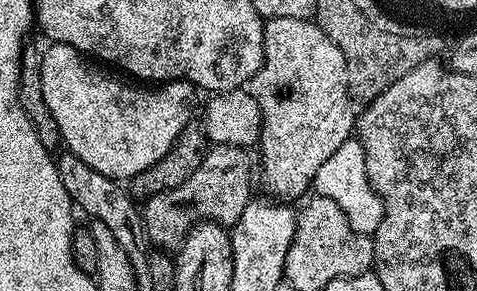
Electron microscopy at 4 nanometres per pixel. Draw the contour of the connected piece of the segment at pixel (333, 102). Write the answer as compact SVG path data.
M273 18L267 20L263 26L263 65L261 70L257 70L257 74L252 78L249 85L249 91L253 98L257 98L257 106L261 110L261 118L263 119L263 129L259 135L257 145L257 160L263 163L263 184L268 188L270 195L279 202L295 202L298 196L306 197L312 191L315 183L315 175L317 170L321 170L321 166L329 157L338 150L344 142L352 139L353 133L357 128L357 112L351 109L353 105L353 97L349 86L347 85L347 67L345 66L345 54L341 54L341 50L334 44L329 37L326 36L314 19L302 20L301 18Z

